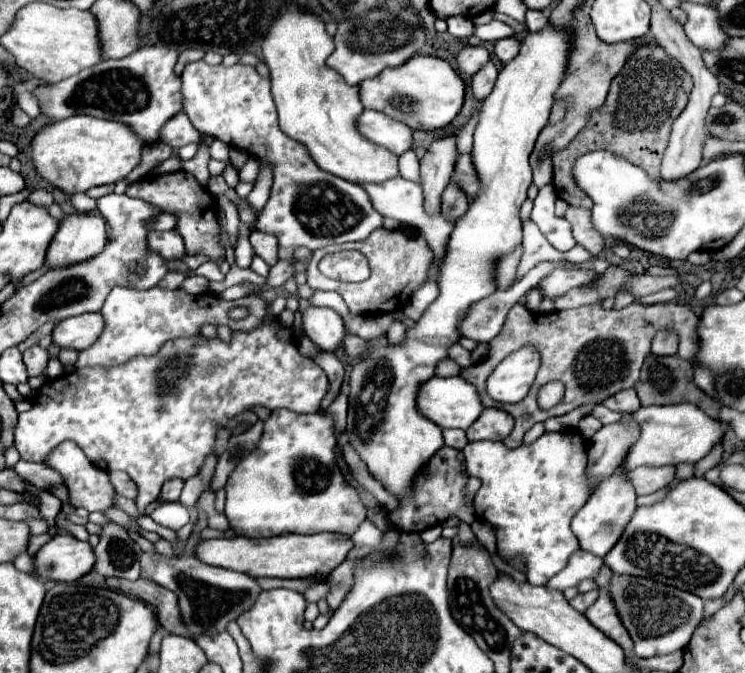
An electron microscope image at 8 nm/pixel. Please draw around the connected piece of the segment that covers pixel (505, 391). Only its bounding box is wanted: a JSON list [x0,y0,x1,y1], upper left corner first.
[487,349,537,403]

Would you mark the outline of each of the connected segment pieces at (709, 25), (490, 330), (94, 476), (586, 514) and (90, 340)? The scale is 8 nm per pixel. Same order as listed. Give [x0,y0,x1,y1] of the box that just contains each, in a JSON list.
[[681,1,729,49],[461,261,575,343],[45,441,117,511],[571,467,637,557],[53,313,105,351]]

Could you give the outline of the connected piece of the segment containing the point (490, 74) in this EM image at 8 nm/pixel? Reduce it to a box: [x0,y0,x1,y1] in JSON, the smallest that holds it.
[471,61,497,99]

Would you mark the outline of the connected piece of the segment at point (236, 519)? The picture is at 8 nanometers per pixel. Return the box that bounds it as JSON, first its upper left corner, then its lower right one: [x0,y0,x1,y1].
[225,409,367,537]

